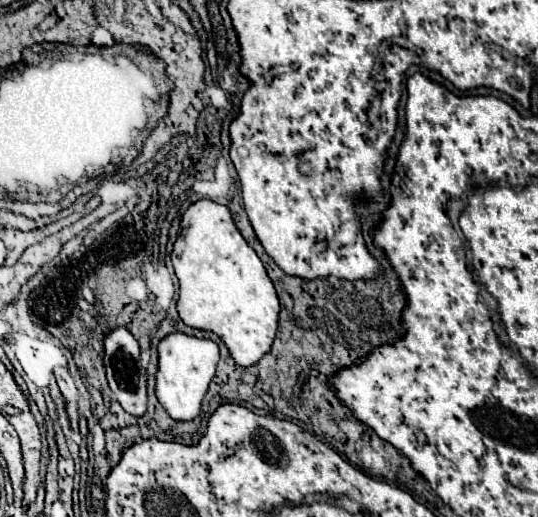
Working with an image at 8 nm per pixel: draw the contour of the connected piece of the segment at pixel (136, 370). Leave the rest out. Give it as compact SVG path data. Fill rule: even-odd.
M115 327L105 335L103 343L105 343L103 361L105 361L109 389L115 393L117 401L127 413L143 415L147 409L147 369L141 363L139 341L133 337L133 333L127 327Z

